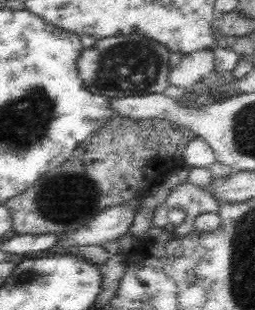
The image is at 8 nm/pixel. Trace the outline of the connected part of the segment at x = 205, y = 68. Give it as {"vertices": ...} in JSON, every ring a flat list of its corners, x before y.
{"vertices":[[205,49,183,55,179,64,170,69,168,81,177,88,188,89,213,72,212,49]]}

